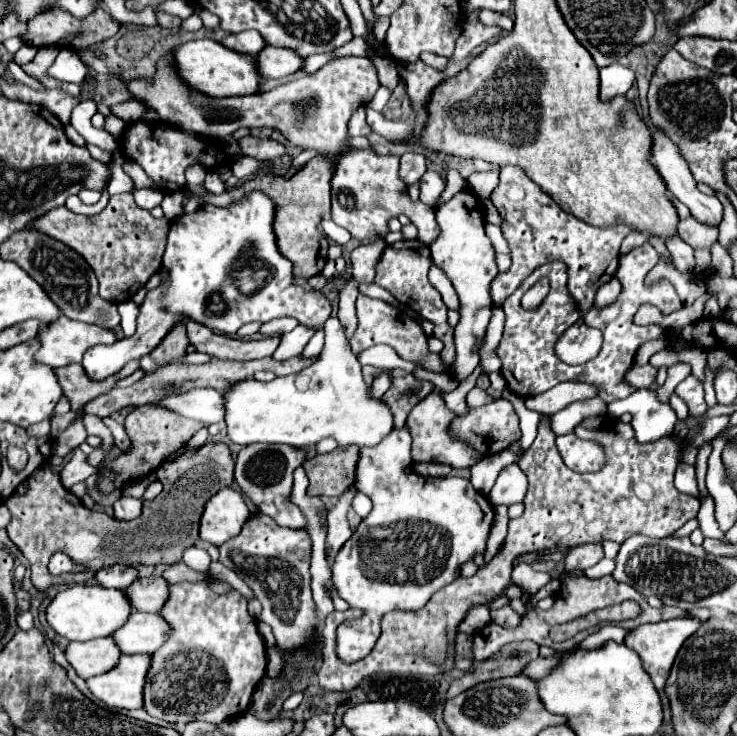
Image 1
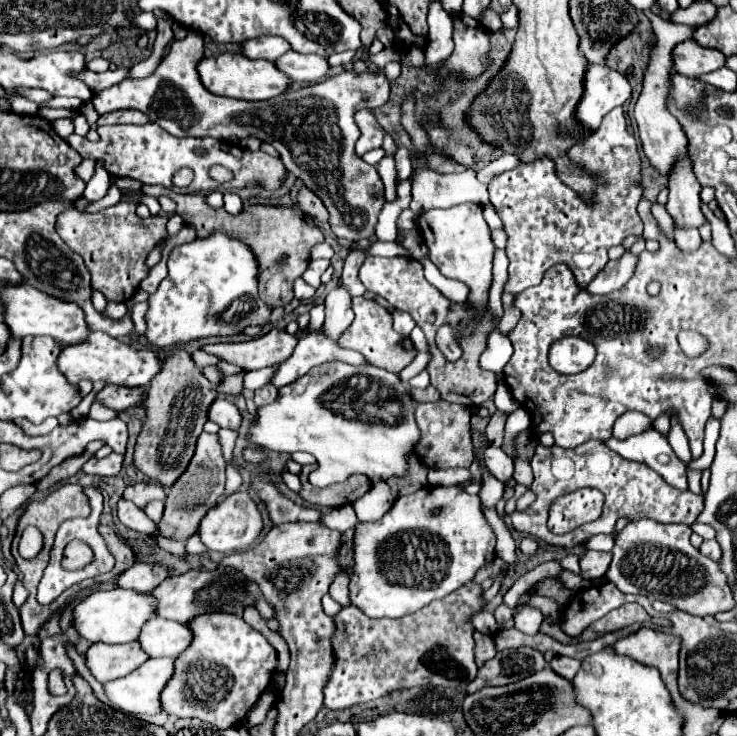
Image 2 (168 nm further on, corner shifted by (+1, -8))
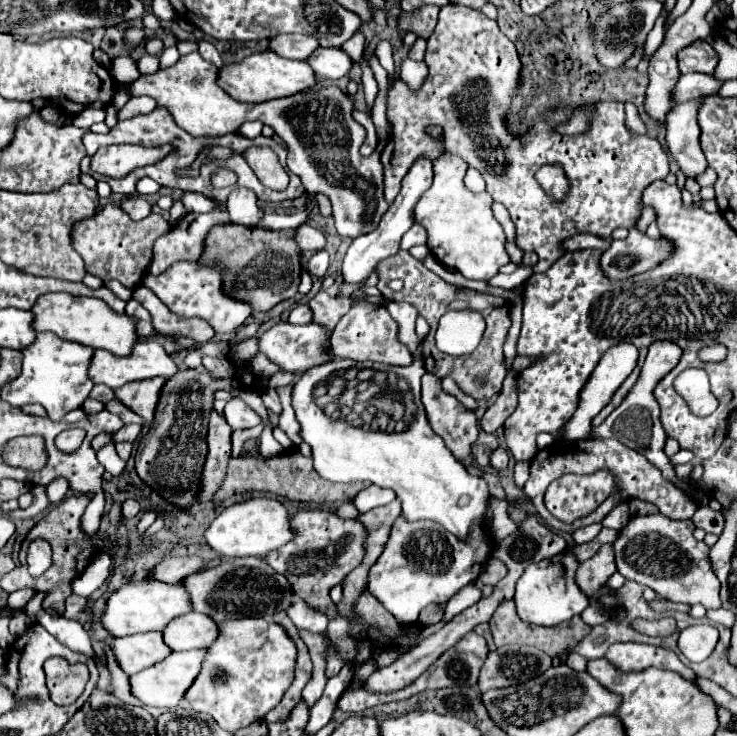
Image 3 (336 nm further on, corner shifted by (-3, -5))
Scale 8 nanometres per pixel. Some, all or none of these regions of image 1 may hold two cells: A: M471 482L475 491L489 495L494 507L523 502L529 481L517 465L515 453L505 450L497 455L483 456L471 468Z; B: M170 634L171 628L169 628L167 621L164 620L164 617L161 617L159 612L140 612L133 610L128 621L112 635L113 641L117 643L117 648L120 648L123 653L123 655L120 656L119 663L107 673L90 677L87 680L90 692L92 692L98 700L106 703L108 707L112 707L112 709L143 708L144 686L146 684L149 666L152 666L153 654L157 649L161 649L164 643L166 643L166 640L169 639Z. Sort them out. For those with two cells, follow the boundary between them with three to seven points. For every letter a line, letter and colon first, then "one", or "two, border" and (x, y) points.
A: two, border (515, 462), (506, 464), (499, 471), (488, 493)
B: two, border (123, 654), (144, 652), (152, 654)

